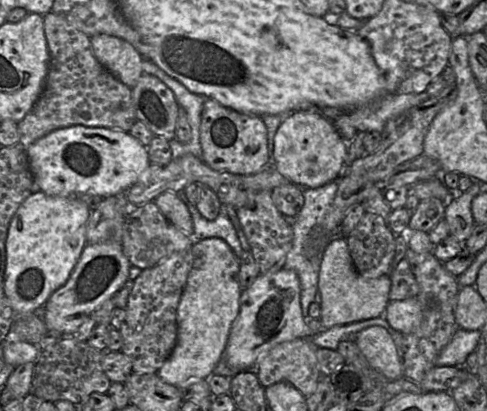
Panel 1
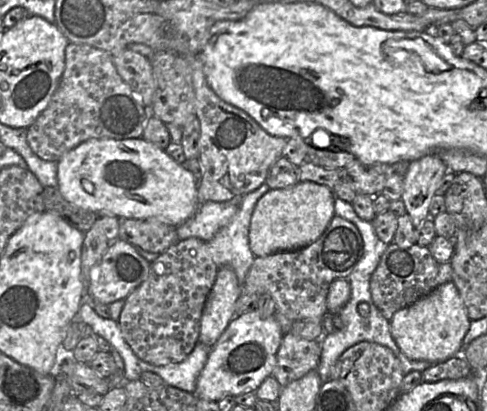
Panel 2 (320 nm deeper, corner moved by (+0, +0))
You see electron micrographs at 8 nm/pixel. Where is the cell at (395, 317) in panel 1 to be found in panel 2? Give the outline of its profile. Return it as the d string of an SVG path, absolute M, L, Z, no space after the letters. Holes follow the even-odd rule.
M450 281L398 310L390 320L389 330L401 352L409 359L445 362L461 350L470 322L463 300Z

